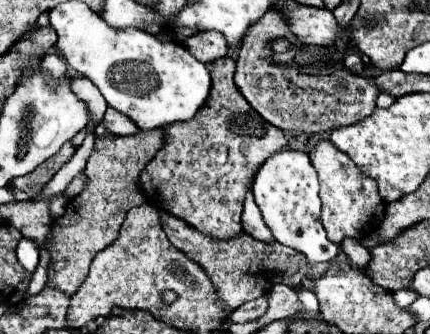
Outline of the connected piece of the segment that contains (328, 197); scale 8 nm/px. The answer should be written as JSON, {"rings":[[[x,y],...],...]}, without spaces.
{"rings":[[[321,139],[311,151],[309,151],[311,163],[319,173],[321,181],[321,201],[323,201],[323,213],[321,213],[321,223],[327,231],[327,237],[333,243],[341,243],[345,237],[355,237],[363,239],[377,231],[385,217],[385,203],[377,193],[377,183],[363,175],[359,167],[339,151],[329,139]]]}

